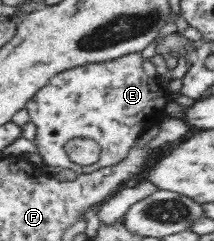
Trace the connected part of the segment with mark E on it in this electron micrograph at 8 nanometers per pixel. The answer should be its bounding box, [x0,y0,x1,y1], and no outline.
[25,54,170,174]

